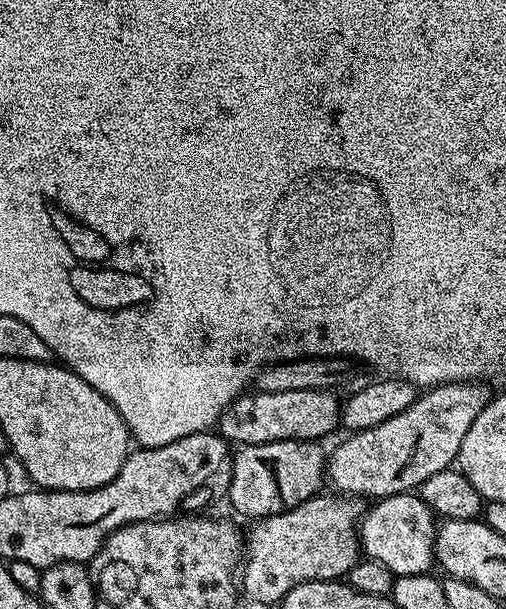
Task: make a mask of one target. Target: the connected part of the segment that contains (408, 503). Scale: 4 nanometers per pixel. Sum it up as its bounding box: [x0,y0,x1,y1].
[360,492,436,577]

